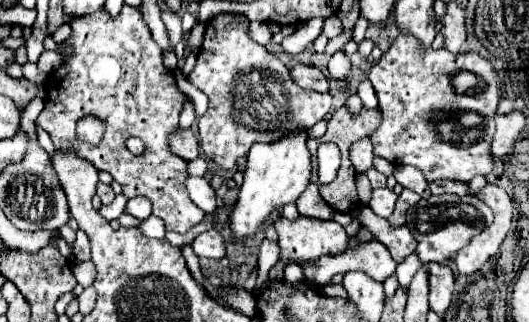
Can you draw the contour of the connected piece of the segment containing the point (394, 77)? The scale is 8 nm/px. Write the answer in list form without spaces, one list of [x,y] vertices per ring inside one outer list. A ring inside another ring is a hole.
[[[400,32],[390,50],[384,52],[378,62],[374,62],[368,78],[378,94],[382,110],[382,124],[368,136],[374,144],[374,156],[386,158],[392,164],[416,166],[422,170],[428,182],[440,178],[470,182],[470,178],[476,174],[488,176],[494,172],[494,156],[490,148],[496,106],[502,92],[498,86],[498,74],[490,60],[476,52],[452,54],[446,48],[434,50],[432,46],[422,52],[422,44],[416,40],[416,36]],[[460,72],[470,72],[478,78],[476,86],[462,94],[456,92],[452,82]],[[456,112],[476,112],[484,118],[484,122],[474,130],[474,140],[460,140],[458,128],[462,126],[454,120]],[[444,122],[450,124],[450,132],[446,132],[446,138],[450,140],[442,140],[440,126]]]

